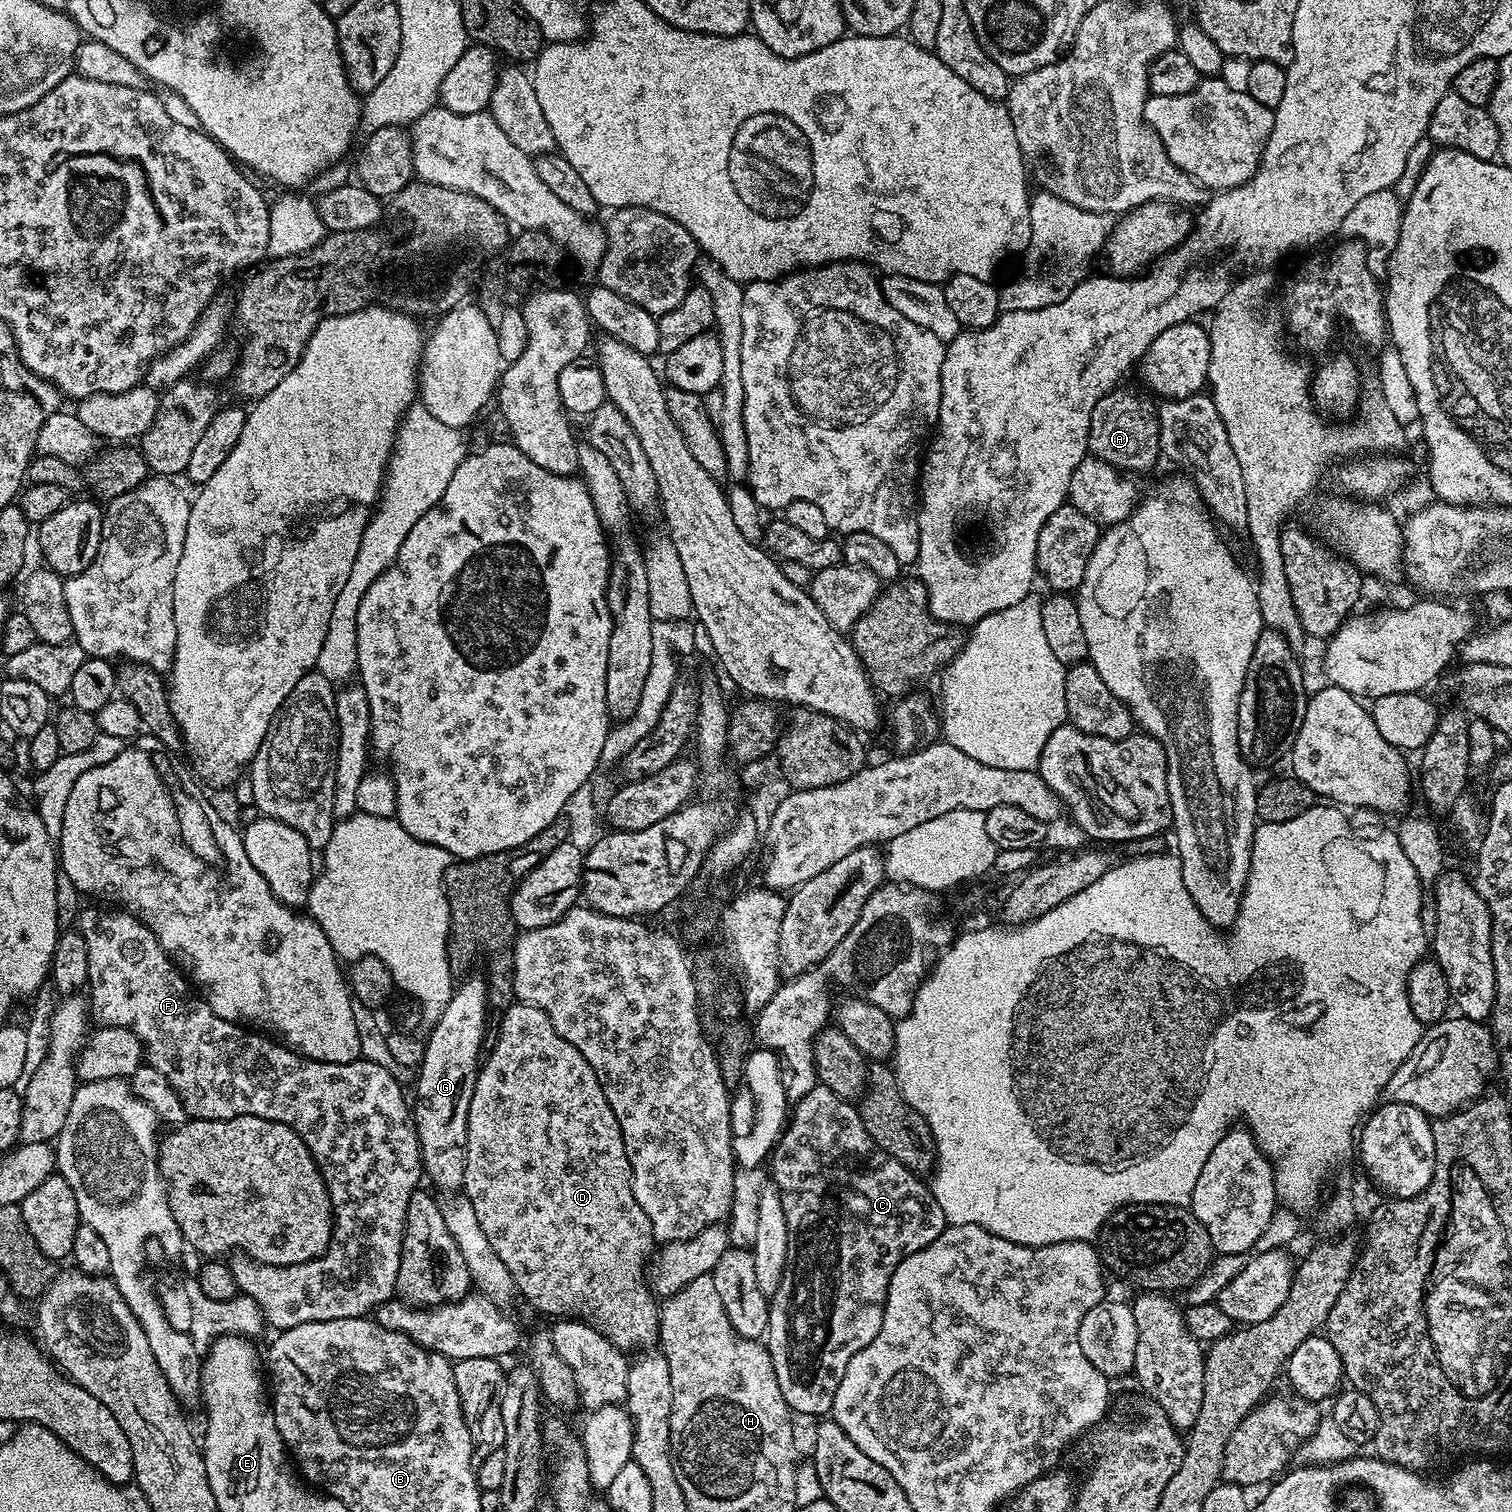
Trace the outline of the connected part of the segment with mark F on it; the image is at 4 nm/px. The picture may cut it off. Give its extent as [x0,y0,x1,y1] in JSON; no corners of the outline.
[78,906,422,1330]

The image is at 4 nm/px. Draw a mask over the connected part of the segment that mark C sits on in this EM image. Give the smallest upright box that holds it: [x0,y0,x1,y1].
[770,1086,946,1418]

